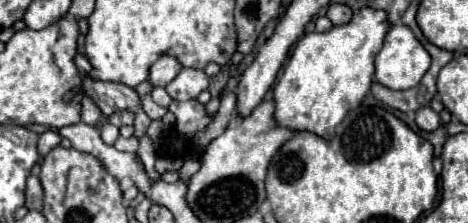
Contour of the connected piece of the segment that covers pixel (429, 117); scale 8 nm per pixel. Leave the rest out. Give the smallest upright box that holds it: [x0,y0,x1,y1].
[415,106,441,132]

